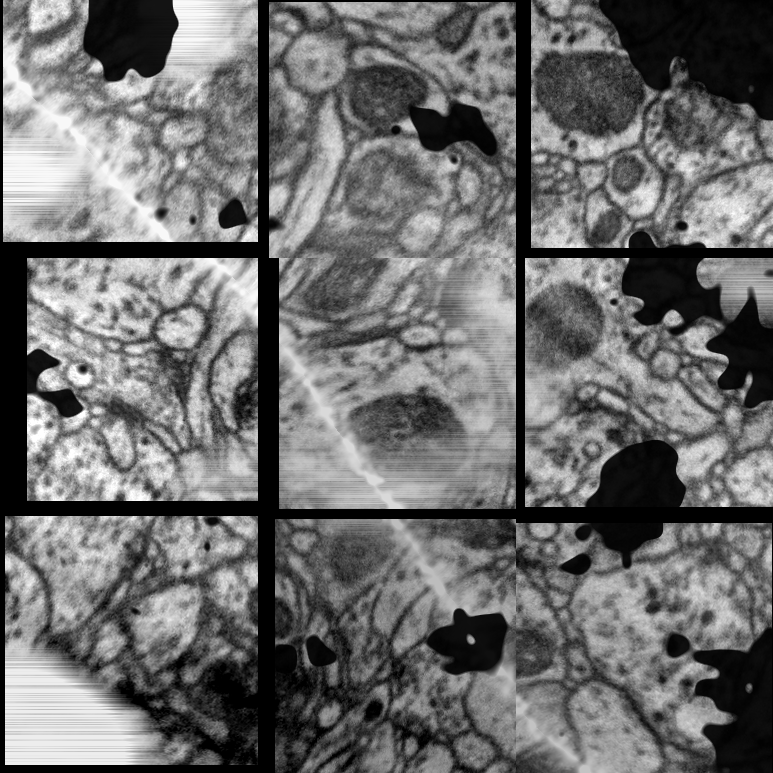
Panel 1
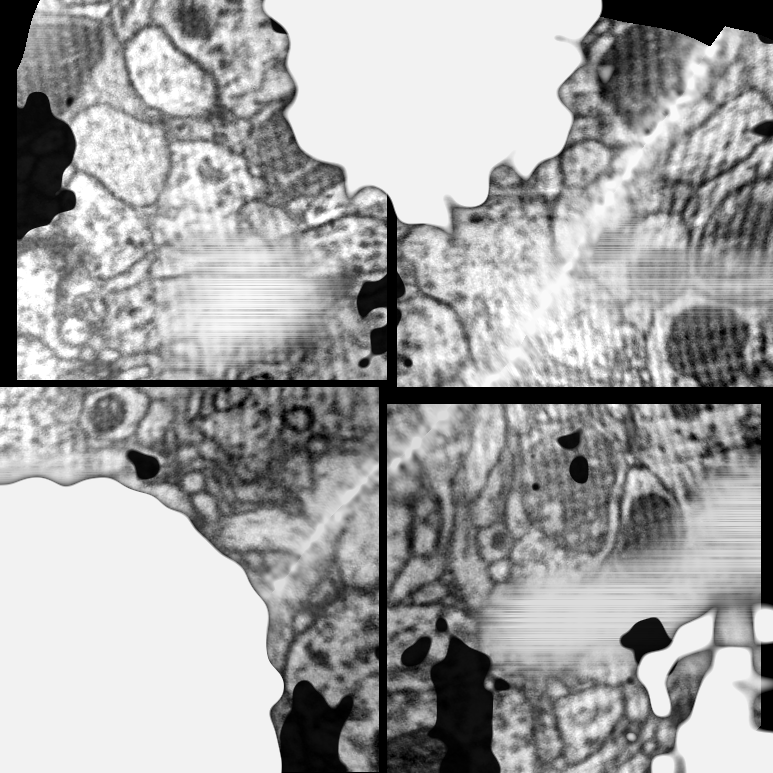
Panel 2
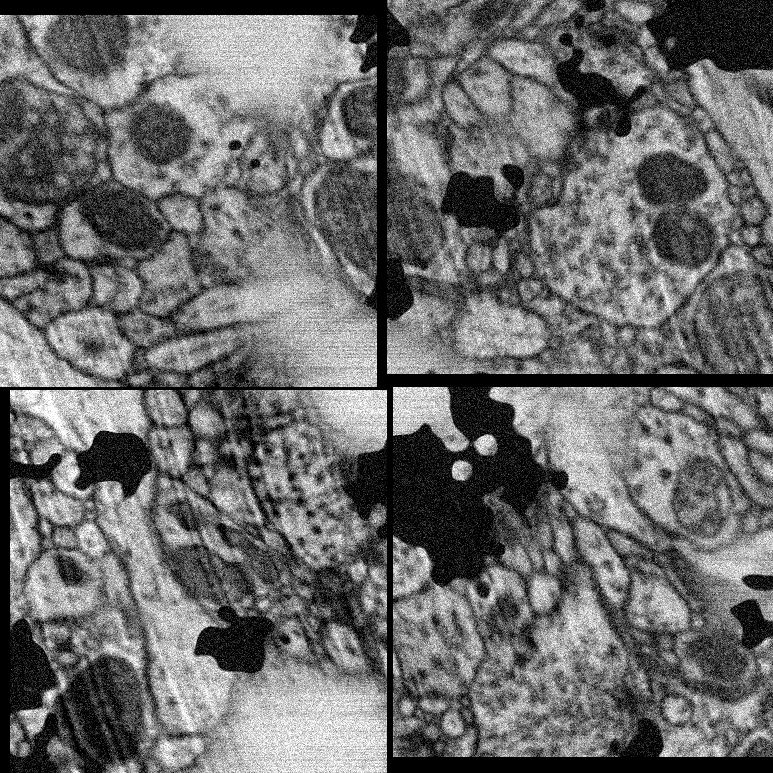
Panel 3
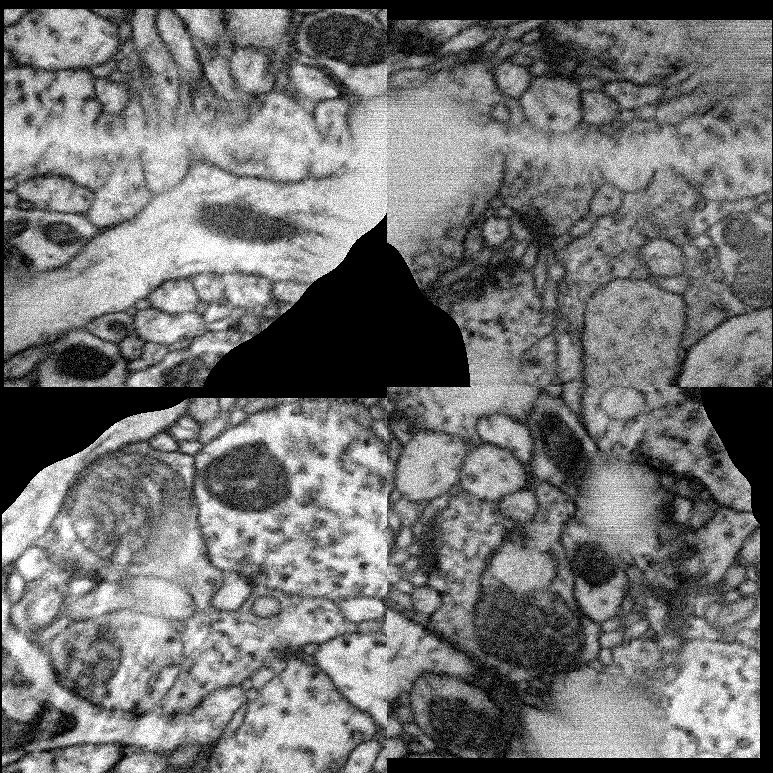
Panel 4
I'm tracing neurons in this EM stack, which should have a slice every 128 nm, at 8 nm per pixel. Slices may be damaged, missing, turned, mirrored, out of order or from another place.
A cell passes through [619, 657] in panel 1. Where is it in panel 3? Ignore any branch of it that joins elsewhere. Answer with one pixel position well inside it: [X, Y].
[94, 713]

